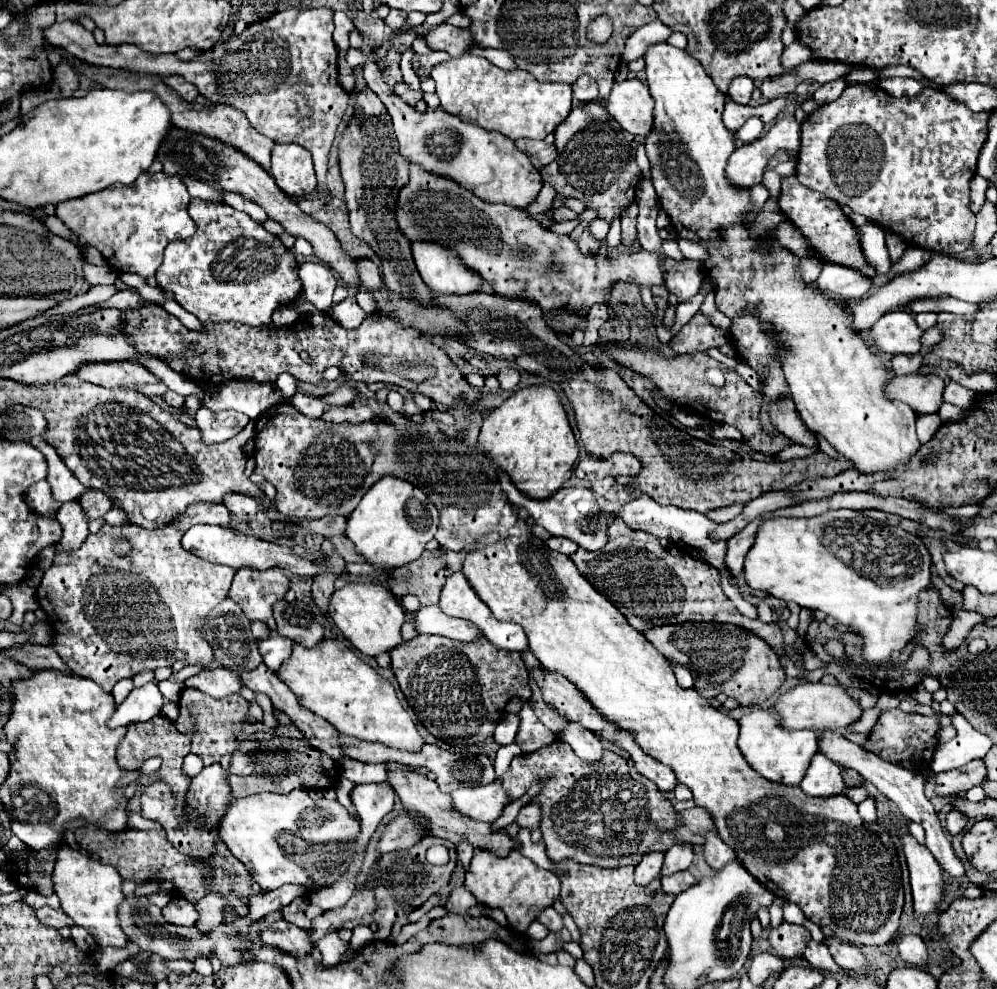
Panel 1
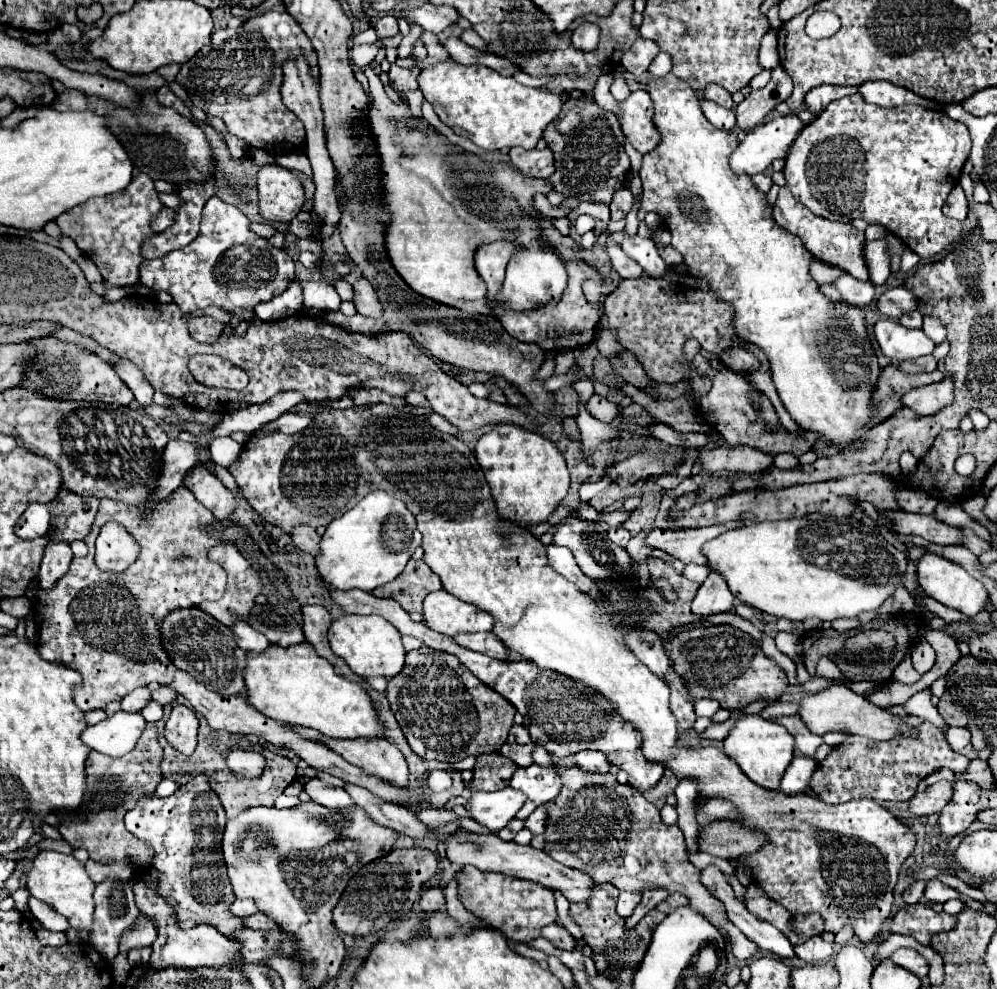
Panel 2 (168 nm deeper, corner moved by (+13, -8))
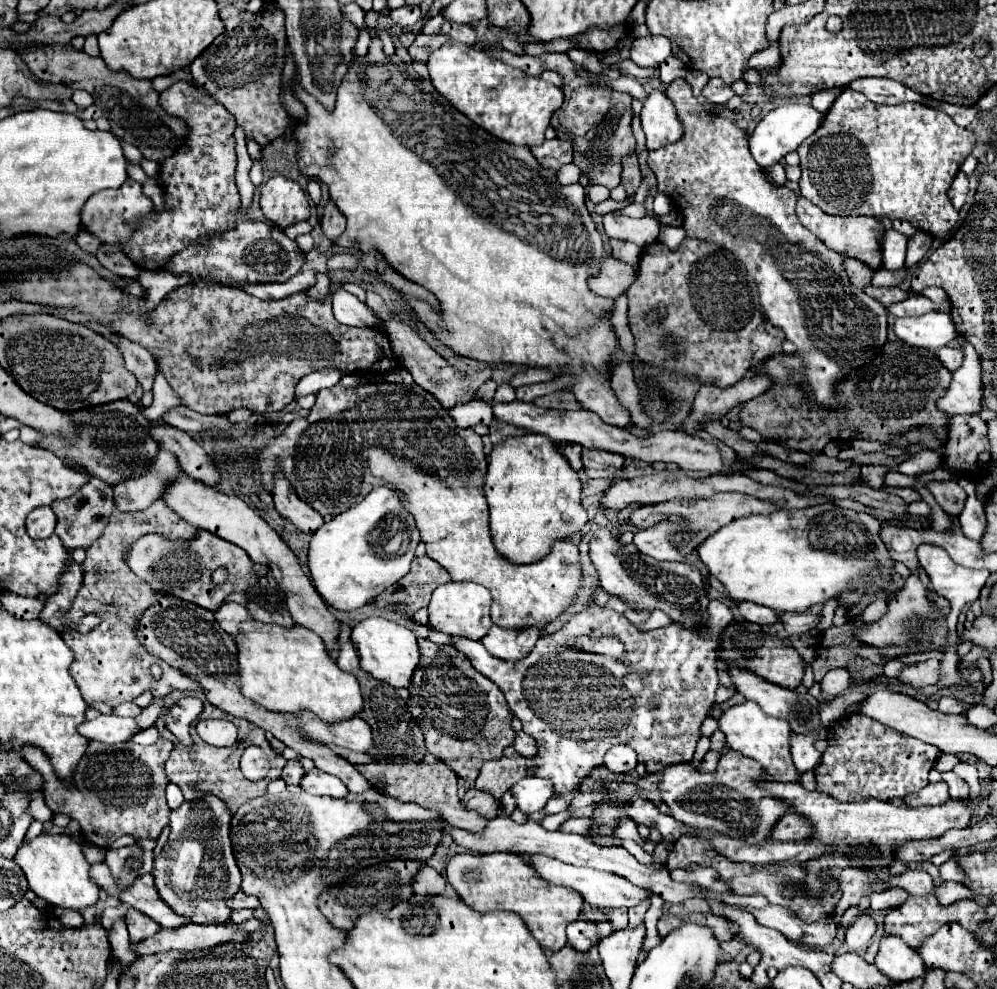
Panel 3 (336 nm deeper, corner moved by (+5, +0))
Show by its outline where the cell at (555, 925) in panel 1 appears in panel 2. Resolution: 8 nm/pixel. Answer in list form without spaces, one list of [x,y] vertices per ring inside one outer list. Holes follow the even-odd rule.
[[[559,924],[545,926],[545,928],[541,930],[541,936],[547,938],[547,940],[551,940],[551,942],[553,942],[557,948],[561,948],[561,950],[573,950],[573,948],[575,948],[575,938],[573,938],[563,926],[559,926]]]

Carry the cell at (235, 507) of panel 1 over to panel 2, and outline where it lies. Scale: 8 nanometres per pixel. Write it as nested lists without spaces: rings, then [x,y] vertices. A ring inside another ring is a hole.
[[[197,464],[193,466],[193,470],[189,470],[183,478],[185,488],[189,488],[193,492],[193,496],[207,508],[213,512],[213,516],[217,520],[227,520],[229,514],[235,510],[235,498],[233,494],[217,480],[215,474],[209,474],[209,470],[205,470],[205,466]]]

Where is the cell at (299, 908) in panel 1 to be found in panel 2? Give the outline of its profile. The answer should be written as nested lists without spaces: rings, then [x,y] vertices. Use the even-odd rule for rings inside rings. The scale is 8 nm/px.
[[[257,912],[257,914],[249,916],[249,918],[245,918],[245,920],[243,920],[243,924],[245,924],[245,928],[253,928],[253,930],[265,930],[265,932],[275,930],[273,920],[271,920],[271,918],[267,918],[267,916],[265,916],[265,914],[261,914],[261,912]]]

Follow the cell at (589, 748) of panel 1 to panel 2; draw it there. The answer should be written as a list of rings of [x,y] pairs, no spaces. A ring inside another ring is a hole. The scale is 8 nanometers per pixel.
[[[583,750],[577,752],[573,756],[573,760],[579,764],[579,768],[587,770],[587,772],[597,772],[597,774],[605,774],[611,768],[609,758],[605,758],[605,754],[601,752],[593,752],[593,750]]]

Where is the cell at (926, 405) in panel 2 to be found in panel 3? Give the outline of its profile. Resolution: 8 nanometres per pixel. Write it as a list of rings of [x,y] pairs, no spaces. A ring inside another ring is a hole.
[[[961,336],[957,338],[965,354],[963,364],[953,372],[951,384],[937,400],[937,408],[947,414],[977,414],[981,410],[981,366],[979,358]]]

